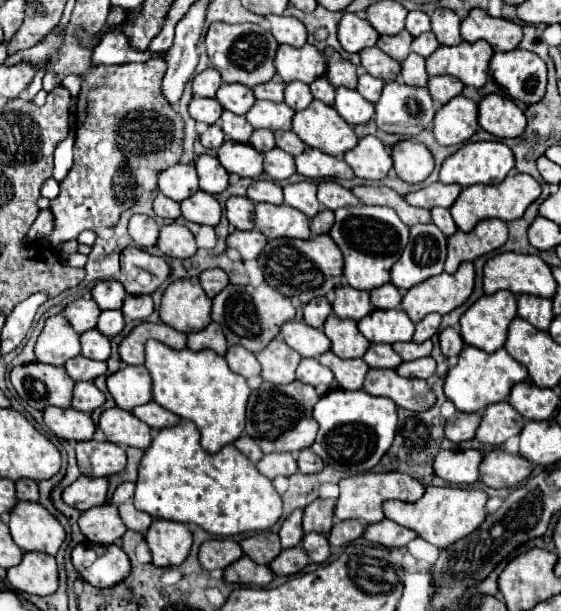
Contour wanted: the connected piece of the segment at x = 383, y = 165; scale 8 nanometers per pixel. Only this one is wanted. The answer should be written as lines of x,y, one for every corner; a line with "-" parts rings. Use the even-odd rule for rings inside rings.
368,135
358,141
358,145
344,155
344,161
354,169
360,179
384,179
392,169
390,151
382,145
380,139

